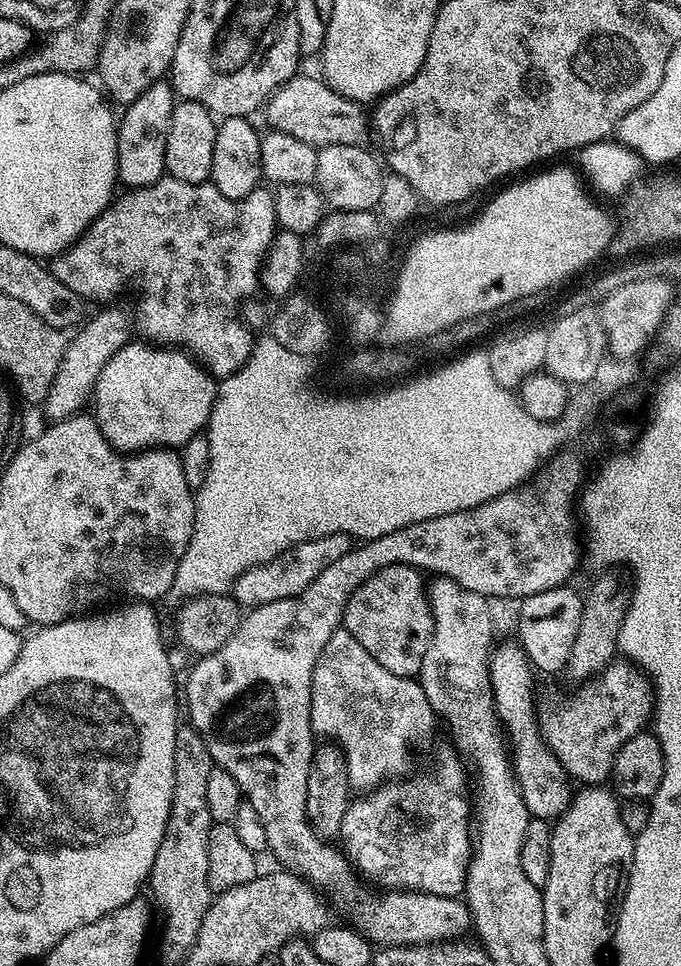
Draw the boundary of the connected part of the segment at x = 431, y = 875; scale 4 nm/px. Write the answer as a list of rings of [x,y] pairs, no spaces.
[[[451,755],[438,761],[429,776],[407,782],[385,782],[379,788],[357,795],[349,803],[340,827],[340,836],[344,840],[342,851],[357,873],[363,874],[369,881],[377,880],[381,889],[455,897],[463,893],[474,847],[474,836],[470,831],[474,808],[470,803],[470,780],[465,765],[459,755]]]

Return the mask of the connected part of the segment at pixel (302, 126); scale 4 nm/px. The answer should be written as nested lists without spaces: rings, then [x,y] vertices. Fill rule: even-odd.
[[[319,75],[291,76],[286,83],[277,88],[266,101],[268,112],[267,127],[273,132],[294,134],[294,138],[302,138],[317,150],[326,146],[364,146],[370,140],[370,116],[365,105],[355,100],[347,100],[338,94],[330,85],[325,84]]]

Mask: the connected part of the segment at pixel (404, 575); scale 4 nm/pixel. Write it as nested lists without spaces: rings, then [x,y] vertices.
[[[391,564],[366,578],[344,607],[343,627],[354,634],[354,638],[366,646],[366,654],[370,654],[378,666],[386,666],[390,674],[419,677],[422,658],[432,637],[432,611],[428,605],[426,580],[420,569]]]

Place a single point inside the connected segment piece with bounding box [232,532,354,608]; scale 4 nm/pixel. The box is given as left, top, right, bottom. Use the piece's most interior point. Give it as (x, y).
(286, 576)

